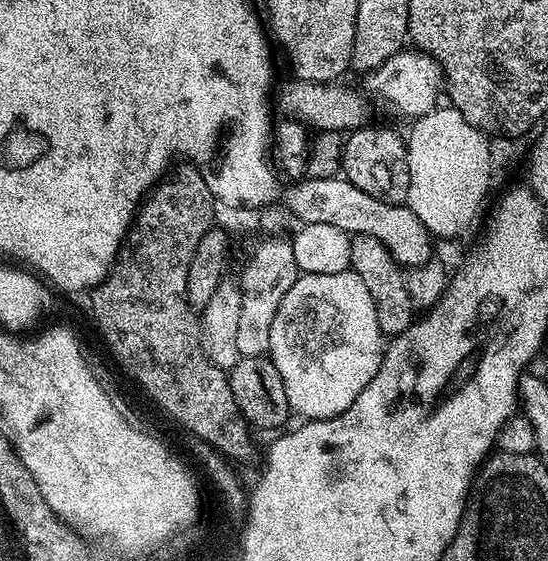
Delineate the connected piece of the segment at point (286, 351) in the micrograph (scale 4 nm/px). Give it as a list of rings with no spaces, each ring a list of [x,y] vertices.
[[[349,268],[333,275],[301,273],[297,277],[290,292],[282,296],[278,312],[274,312],[267,357],[271,358],[285,385],[291,413],[296,416],[301,414],[304,420],[323,420],[346,412],[346,408],[358,400],[358,392],[362,392],[362,388],[374,380],[384,359],[385,349],[386,335],[378,328],[374,300],[366,284],[362,284],[362,276]]]

